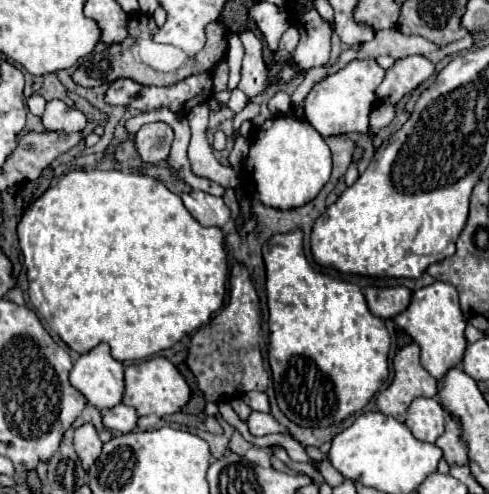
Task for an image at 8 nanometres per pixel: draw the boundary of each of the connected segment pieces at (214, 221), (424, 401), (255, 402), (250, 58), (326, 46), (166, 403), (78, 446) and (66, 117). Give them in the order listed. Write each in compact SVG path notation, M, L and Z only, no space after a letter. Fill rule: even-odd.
M191 190L189 194L181 194L181 200L185 204L185 208L203 224L203 226L219 226L223 228L229 218L231 212L225 206L223 198L211 196L207 192L201 190Z
M415 398L407 410L411 434L423 442L435 442L445 430L445 412L435 398Z
M247 392L241 396L245 400L245 404L251 408L251 410L257 410L257 412L269 412L269 400L267 400L267 394L265 392Z
M249 30L241 32L241 42L245 48L243 56L243 68L241 68L241 82L239 90L243 90L249 98L263 92L267 88L267 67L271 69L273 62L266 65L263 60L263 46L261 40Z
M311 10L305 14L295 14L295 26L299 28L301 40L293 52L293 62L303 72L313 66L325 66L331 52L331 24L325 22L317 10Z
M155 356L145 362L137 362L125 368L125 394L123 394L123 404L133 406L137 416L167 416L179 412L187 400L189 400L189 386L185 378L179 374L179 370L163 356Z
M83 424L75 430L75 452L83 464L83 470L87 472L91 464L99 458L101 454L101 440L97 436L97 430L91 424Z
M61 100L47 102L41 120L45 130L57 130L57 132L81 132L87 124L87 118L83 116L83 112L67 106Z

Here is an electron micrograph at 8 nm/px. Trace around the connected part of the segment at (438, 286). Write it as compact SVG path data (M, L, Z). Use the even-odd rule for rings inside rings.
M433 282L431 286L419 288L413 292L409 306L395 316L395 324L401 326L415 344L421 348L421 366L439 380L451 364L461 364L463 352L465 352L465 320L463 312L459 308L459 296L455 292L455 286L447 282Z

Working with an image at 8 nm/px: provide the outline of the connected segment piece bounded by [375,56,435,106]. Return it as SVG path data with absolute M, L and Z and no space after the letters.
M407 56L395 60L391 68L385 70L383 82L375 90L377 106L397 104L403 96L415 90L423 80L427 80L435 72L435 64L425 56Z

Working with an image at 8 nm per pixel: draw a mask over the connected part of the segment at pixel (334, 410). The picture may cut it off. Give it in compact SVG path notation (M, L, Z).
M303 232L275 234L263 244L269 304L269 366L281 412L299 426L331 426L359 412L389 376L389 332L367 308L363 292L347 282L311 268L303 252Z

